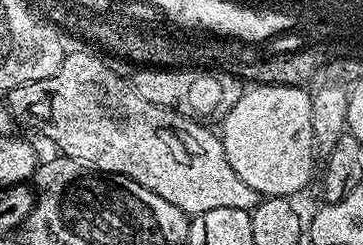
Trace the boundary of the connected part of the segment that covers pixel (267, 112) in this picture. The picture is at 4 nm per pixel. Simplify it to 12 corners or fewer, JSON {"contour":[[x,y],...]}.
{"contour":[[252,85],[222,120],[230,169],[296,197],[318,152],[311,94]]}

